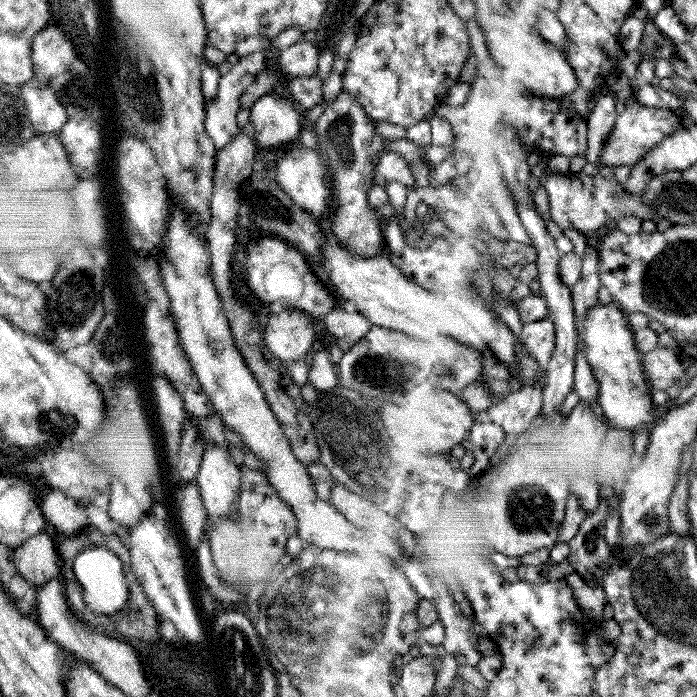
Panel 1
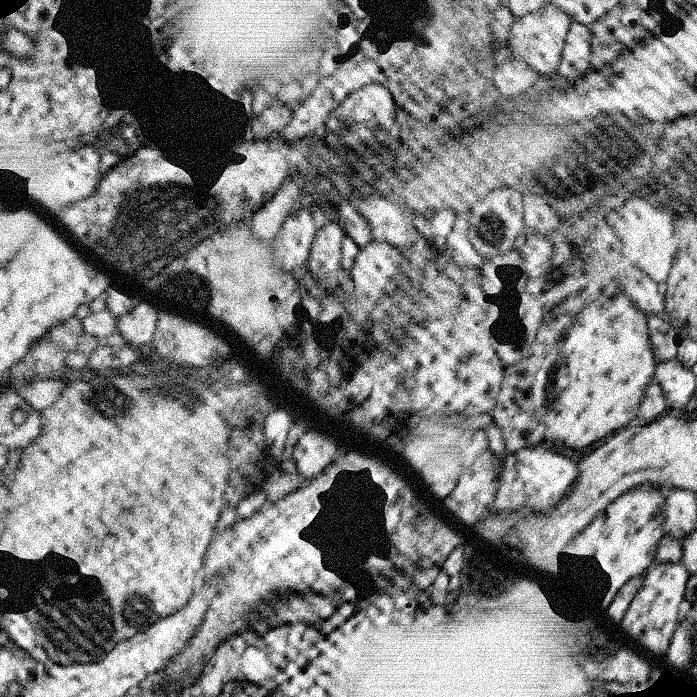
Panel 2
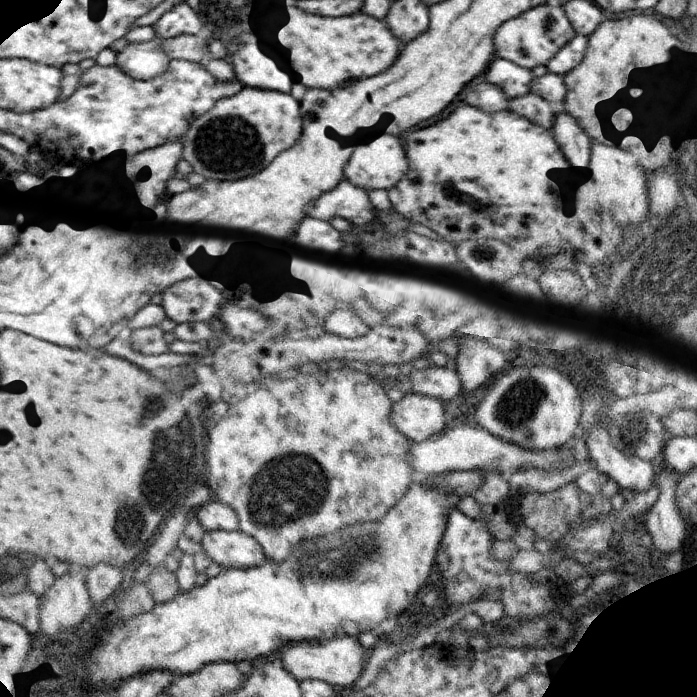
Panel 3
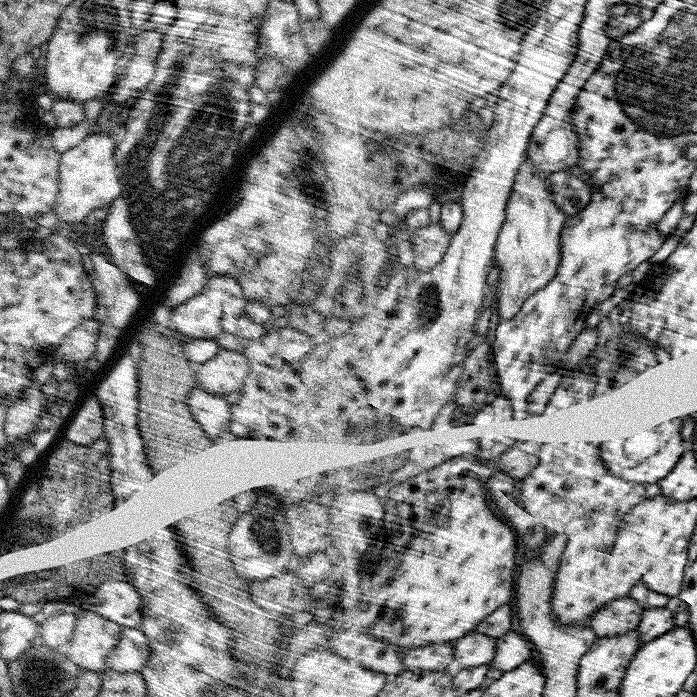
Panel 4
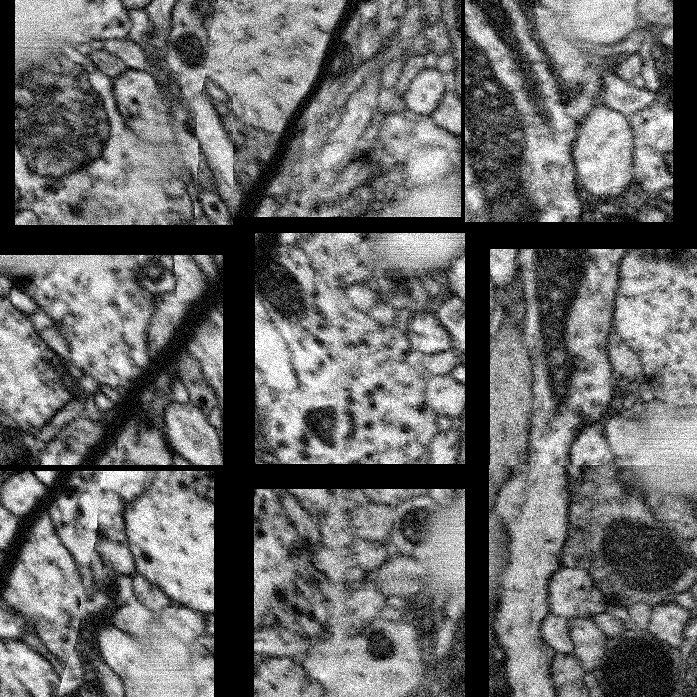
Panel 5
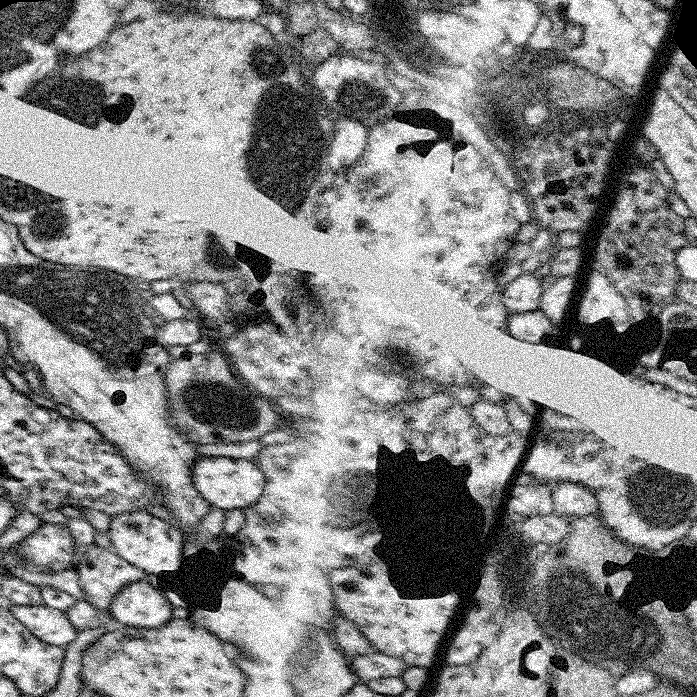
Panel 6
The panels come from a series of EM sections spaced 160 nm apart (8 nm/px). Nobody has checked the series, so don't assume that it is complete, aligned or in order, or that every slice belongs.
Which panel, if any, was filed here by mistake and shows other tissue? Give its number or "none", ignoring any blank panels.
1

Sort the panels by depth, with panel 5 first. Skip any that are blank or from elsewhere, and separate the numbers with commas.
5, 4, 2, 3, 6

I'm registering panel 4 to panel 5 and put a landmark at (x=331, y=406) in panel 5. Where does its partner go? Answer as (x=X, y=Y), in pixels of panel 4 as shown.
(x=343, y=407)

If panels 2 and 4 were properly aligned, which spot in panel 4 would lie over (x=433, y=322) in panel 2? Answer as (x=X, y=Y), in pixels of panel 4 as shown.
(x=306, y=419)

